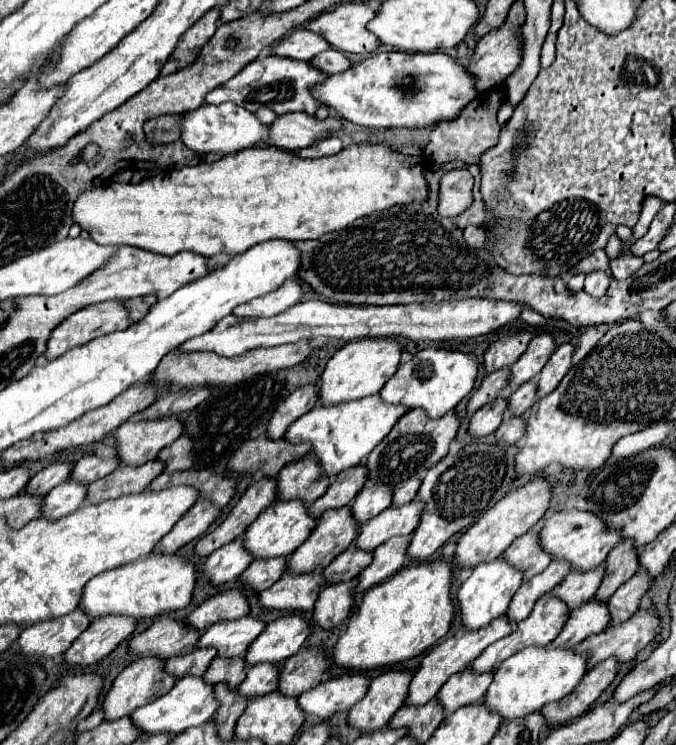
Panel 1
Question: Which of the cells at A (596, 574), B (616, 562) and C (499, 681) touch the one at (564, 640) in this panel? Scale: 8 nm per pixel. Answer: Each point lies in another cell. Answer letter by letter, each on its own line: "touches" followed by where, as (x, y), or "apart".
A: touches (581, 605)
B: touches (599, 601)
C: touches (560, 647)

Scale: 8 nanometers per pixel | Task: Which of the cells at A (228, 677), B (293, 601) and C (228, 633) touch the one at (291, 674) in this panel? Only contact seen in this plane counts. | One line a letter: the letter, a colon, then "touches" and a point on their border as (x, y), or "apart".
A: apart
B: apart
C: apart

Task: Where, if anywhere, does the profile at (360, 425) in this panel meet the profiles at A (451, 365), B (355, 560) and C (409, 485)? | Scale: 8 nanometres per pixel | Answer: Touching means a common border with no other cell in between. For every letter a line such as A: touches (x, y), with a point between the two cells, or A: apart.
A: touches (391, 404)
B: apart
C: apart

